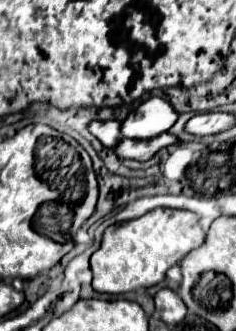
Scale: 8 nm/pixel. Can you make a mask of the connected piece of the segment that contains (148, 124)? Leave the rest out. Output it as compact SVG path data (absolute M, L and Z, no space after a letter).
M151 96L137 110L133 110L121 128L121 136L125 138L155 138L167 132L179 118L179 112L163 98Z

